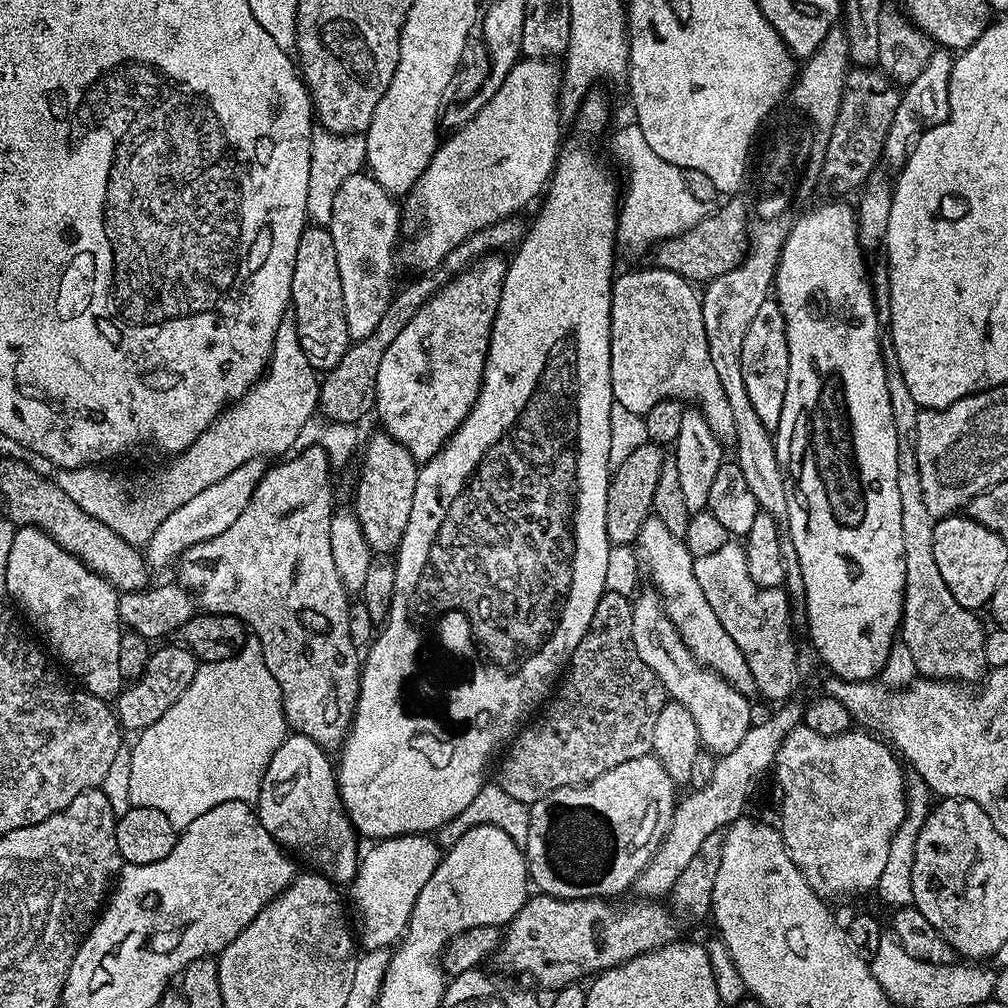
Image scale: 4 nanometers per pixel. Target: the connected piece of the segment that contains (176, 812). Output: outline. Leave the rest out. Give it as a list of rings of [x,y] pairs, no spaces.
[[[249,638],[230,659],[213,664],[201,663],[197,667],[194,682],[186,686],[182,698],[178,698],[178,702],[174,702],[174,706],[170,706],[170,710],[166,710],[166,714],[154,722],[154,726],[145,728],[135,737],[132,756],[127,747],[122,746],[118,750],[106,773],[102,790],[116,817],[126,814],[126,810],[132,807],[150,806],[150,810],[162,810],[172,825],[182,830],[190,826],[194,818],[202,818],[206,810],[214,810],[214,806],[222,802],[257,800],[266,766],[270,766],[274,750],[282,746],[289,732],[278,682],[274,682],[274,674],[266,670],[260,641]]]

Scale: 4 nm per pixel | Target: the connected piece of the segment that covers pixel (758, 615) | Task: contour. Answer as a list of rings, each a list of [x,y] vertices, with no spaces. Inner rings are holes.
[[[730,542],[721,546],[714,554],[698,556],[694,559],[694,578],[698,578],[698,586],[702,586],[702,594],[706,594],[706,602],[710,602],[710,610],[718,614],[718,622],[726,629],[726,634],[734,638],[738,650],[746,658],[750,666],[750,674],[754,674],[757,693],[768,700],[784,702],[793,694],[796,688],[796,675],[800,668],[796,665],[796,640],[792,637],[792,609],[789,595],[783,587],[767,588],[754,582],[750,569],[746,564],[744,545],[740,542]]]

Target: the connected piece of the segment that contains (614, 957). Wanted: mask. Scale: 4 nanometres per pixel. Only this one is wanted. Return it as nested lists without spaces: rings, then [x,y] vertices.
[[[529,895],[522,910],[508,921],[494,961],[504,972],[529,976],[533,985],[559,990],[583,981],[583,976],[616,968],[635,956],[673,943],[677,939],[677,917],[667,907],[664,909],[663,903],[645,898],[638,903],[641,904],[620,909],[604,898],[563,900],[557,896]]]

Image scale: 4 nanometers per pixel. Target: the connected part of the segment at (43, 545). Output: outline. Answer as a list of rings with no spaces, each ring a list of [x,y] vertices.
[[[17,527],[12,534],[3,591],[12,595],[11,603],[17,609],[20,607],[24,611],[23,619],[36,627],[35,635],[46,648],[48,643],[47,651],[81,680],[77,681],[85,692],[94,694],[99,700],[115,701],[122,691],[118,668],[122,633],[118,614],[120,593],[106,582],[106,578],[91,572],[42,530]]]

